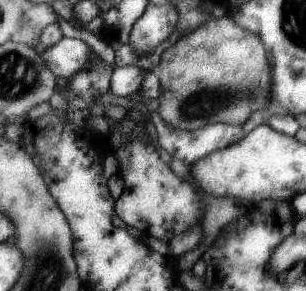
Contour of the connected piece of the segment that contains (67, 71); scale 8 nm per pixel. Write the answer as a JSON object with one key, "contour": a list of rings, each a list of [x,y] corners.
{"contour":[[[62,37],[56,45],[46,47],[40,57],[52,74],[62,81],[88,67],[91,50],[84,41]]]}

